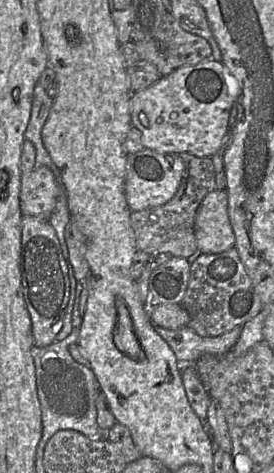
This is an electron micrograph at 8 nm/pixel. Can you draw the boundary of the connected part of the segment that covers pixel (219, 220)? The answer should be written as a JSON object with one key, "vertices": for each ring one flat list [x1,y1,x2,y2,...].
{"vertices":[[213,190,202,200,195,218,195,238,202,254,219,254,235,246,226,190]]}

